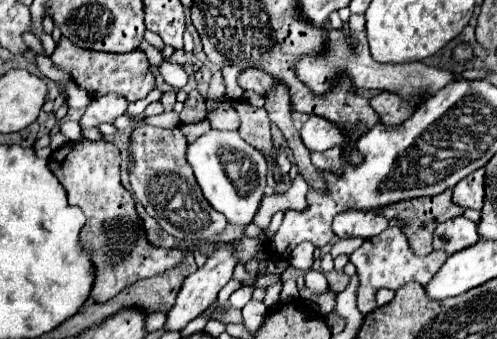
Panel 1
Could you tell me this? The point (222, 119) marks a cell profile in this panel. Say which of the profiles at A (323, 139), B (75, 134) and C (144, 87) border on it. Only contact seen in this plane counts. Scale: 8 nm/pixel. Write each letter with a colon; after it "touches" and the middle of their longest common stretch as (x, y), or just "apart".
A: apart
B: apart
C: apart

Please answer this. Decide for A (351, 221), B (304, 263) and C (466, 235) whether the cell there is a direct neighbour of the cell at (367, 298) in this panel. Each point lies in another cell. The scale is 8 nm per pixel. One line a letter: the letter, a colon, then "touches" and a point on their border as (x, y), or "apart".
A: touches (375, 235)
B: apart
C: touches (442, 250)

